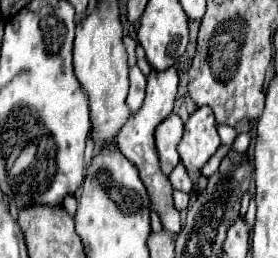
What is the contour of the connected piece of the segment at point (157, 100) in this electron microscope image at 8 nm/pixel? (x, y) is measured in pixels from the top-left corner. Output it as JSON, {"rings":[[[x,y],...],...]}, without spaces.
{"rings":[[[176,66],[170,68],[170,70],[164,70],[164,72],[152,70],[150,76],[148,76],[146,98],[144,98],[140,110],[132,116],[132,120],[120,130],[120,134],[116,138],[118,150],[138,168],[140,178],[146,184],[146,190],[148,190],[150,200],[152,200],[152,210],[158,212],[162,226],[168,232],[172,232],[174,236],[178,236],[182,232],[182,214],[174,208],[174,200],[172,200],[174,188],[172,188],[168,176],[164,176],[162,170],[160,170],[160,158],[158,158],[158,150],[156,150],[156,142],[154,142],[154,130],[166,116],[170,116],[170,112],[174,108],[176,92],[178,92],[178,70],[176,70]]]}

